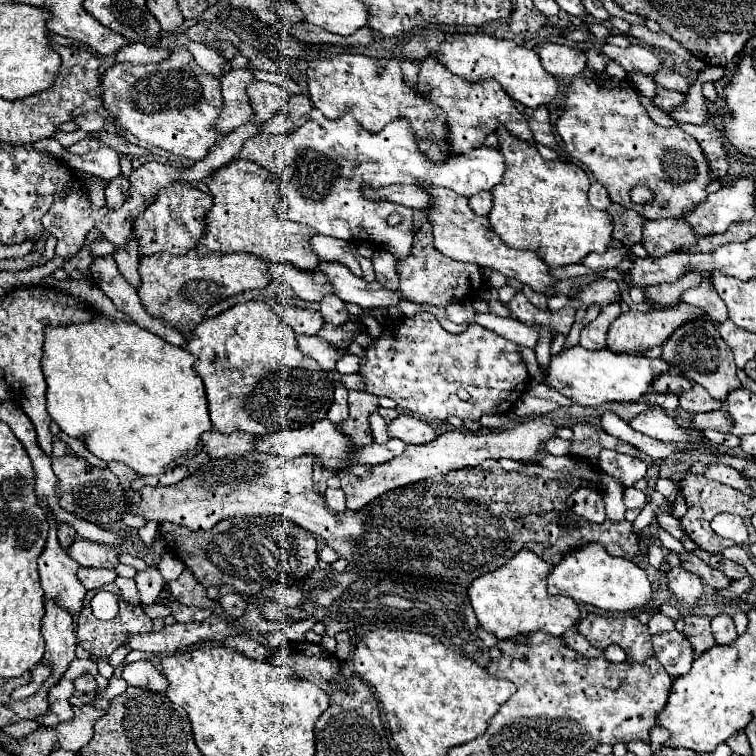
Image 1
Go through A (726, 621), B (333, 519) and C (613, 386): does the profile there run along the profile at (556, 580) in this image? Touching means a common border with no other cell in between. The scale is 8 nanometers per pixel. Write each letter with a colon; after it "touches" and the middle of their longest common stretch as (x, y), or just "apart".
A: apart
B: touches (602, 547)
C: apart

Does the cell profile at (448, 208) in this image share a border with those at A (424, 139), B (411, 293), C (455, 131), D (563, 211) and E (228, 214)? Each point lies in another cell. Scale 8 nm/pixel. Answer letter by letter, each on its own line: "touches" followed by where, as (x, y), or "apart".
A: apart
B: touches (447, 255)
C: apart
D: touches (515, 247)
E: apart

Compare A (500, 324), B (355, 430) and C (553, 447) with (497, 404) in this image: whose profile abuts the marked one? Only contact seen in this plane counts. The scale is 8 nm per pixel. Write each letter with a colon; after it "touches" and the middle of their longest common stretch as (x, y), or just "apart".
A: touches (495, 333)
B: touches (372, 393)
C: apart

